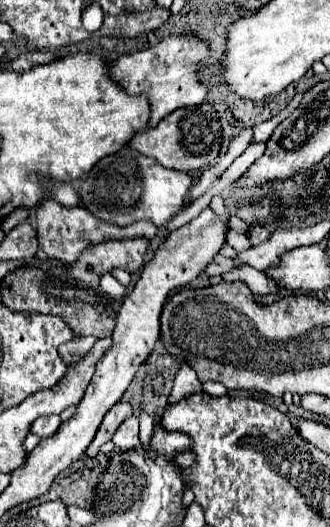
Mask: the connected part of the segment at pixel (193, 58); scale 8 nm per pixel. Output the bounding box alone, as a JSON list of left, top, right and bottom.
[111,35,209,127]

